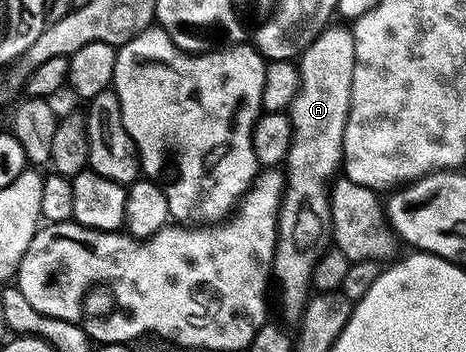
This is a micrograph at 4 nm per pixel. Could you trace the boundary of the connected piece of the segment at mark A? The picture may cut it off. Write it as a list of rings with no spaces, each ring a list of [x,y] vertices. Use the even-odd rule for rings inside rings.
[[[328,26],[302,51],[297,61],[300,84],[298,93],[290,103],[290,149],[284,161],[286,189],[278,211],[278,241],[274,251],[273,279],[282,287],[282,308],[294,322],[301,321],[306,302],[312,295],[314,267],[331,247],[330,190],[332,181],[342,167],[342,143],[344,126],[348,122],[348,110],[352,98],[352,70],[354,69],[354,34],[349,27]]]

